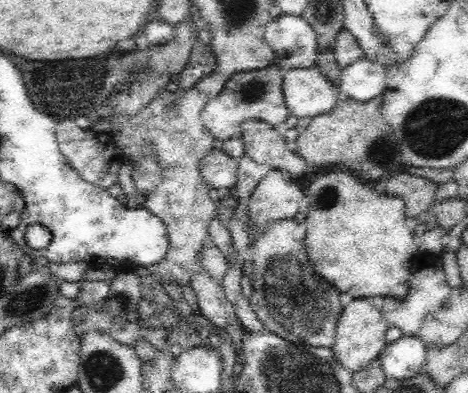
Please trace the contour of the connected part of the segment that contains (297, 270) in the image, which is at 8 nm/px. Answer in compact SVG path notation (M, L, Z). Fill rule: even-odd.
M293 218L273 222L254 238L250 238L254 252L253 270L250 275L253 292L249 301L251 308L263 322L264 330L276 333L291 343L330 348L335 341L336 325L344 308L339 302L341 292L315 272L315 266L307 256L305 233L305 225Z

